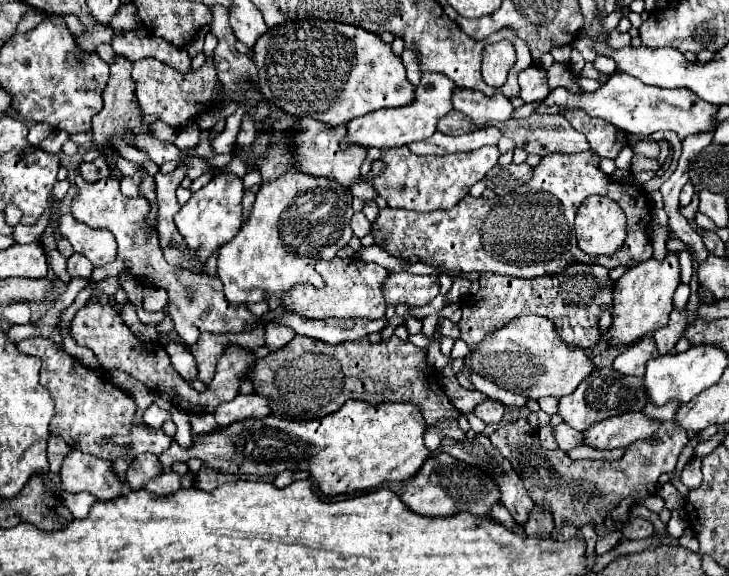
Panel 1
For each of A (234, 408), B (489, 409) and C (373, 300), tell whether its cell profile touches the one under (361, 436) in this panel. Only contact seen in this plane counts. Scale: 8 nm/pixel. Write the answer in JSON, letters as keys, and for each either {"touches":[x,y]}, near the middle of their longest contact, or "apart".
{"A":{"touches":[243,419]},"B":"apart","C":"apart"}

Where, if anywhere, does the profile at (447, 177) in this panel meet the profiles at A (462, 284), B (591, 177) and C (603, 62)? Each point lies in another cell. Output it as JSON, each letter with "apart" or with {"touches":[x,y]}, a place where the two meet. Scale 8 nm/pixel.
{"A":"apart","B":{"touches":[429,211]},"C":"apart"}

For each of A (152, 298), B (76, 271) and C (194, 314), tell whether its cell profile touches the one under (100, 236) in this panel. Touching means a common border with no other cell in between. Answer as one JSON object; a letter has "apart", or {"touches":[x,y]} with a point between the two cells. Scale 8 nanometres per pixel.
{"A":"apart","B":{"touches":[84,257]},"C":{"touches":[98,227]}}

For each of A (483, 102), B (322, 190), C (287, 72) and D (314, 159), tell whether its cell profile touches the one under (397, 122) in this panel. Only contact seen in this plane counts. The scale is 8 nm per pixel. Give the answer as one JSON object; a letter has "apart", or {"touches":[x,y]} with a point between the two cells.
{"A":{"touches":[451,97]},"B":"apart","C":{"touches":[385,108]},"D":{"touches":[349,145]}}

